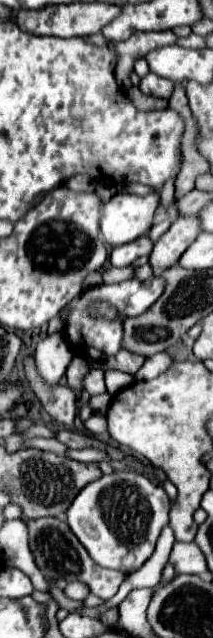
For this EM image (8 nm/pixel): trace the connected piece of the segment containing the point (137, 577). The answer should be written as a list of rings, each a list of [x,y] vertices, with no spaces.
[[[168,524],[166,530],[162,530],[162,534],[160,534],[160,538],[158,538],[158,542],[156,542],[154,554],[148,558],[148,562],[146,562],[138,572],[130,574],[130,576],[122,582],[122,586],[120,586],[120,590],[116,592],[116,596],[113,596],[110,600],[107,600],[98,607],[82,607],[75,612],[80,615],[99,619],[100,614],[102,614],[104,610],[117,607],[120,602],[128,596],[130,590],[134,590],[134,588],[154,588],[154,586],[160,582],[160,578],[162,578],[162,568],[164,568],[164,564],[166,564],[168,558],[170,558],[170,552],[172,552],[174,542],[176,542],[174,530],[172,530],[170,524]]]

